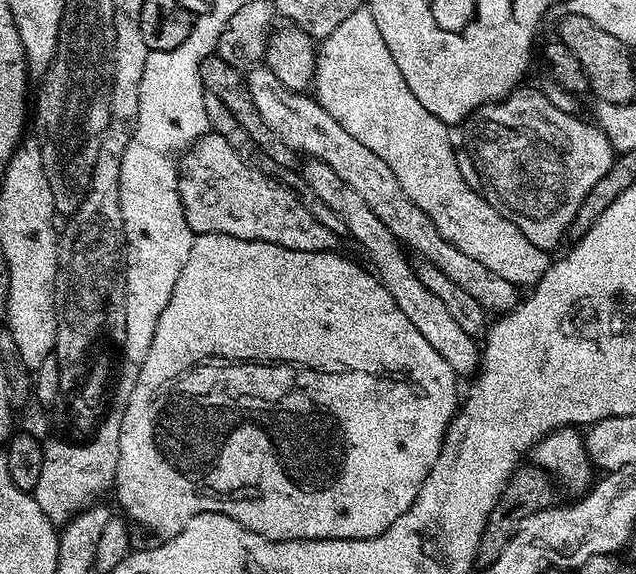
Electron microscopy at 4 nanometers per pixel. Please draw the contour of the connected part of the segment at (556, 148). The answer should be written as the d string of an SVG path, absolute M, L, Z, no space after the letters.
M515 91L508 97L502 98L501 101L495 101L488 105L480 106L475 113L470 114L468 118L468 126L470 125L470 157L474 160L474 169L478 172L478 177L482 180L481 188L484 190L484 196L487 201L491 201L500 211L500 215L504 215L504 219L511 220L516 223L516 227L520 227L520 231L524 231L524 235L528 235L528 239L536 247L540 247L545 251L553 251L562 240L567 240L570 224L572 219L576 219L576 211L580 211L580 203L584 203L584 199L588 195L588 191L592 191L592 187L596 187L596 183L600 183L600 179L604 179L604 175L608 175L608 171L612 167L616 152L610 145L608 135L605 131L599 129L597 124L581 121L578 117L573 117L570 113L565 113L558 105L553 105L548 98L542 93L522 93L523 91Z

